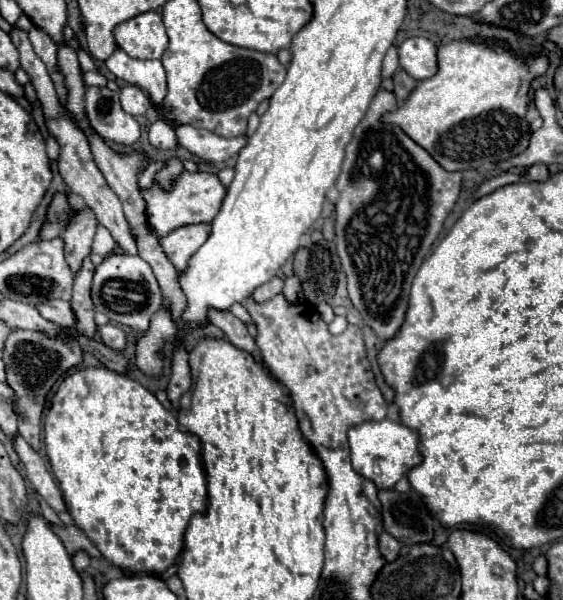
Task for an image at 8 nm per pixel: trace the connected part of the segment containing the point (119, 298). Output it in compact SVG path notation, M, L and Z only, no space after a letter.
M113 253L105 257L105 261L95 269L91 299L93 299L95 311L101 311L111 321L127 325L135 331L145 331L149 327L151 315L159 309L163 295L147 261L143 261L139 255L125 255L125 253L115 255Z

